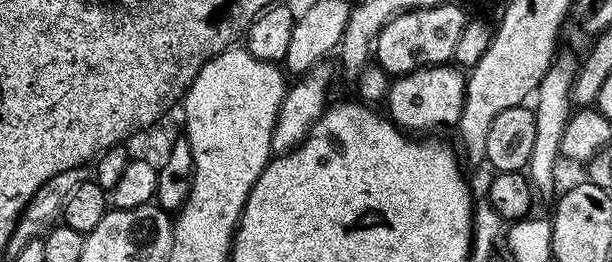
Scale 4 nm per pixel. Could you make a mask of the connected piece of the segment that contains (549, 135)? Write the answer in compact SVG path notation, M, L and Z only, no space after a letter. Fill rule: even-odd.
M559 53L551 63L550 68L545 72L544 78L534 95L534 109L536 118L536 143L532 148L532 158L526 167L526 174L532 189L542 201L551 200L555 197L556 191L556 162L560 158L560 138L563 137L564 126L572 115L570 102L571 86L577 76L580 62L578 58L570 53Z

